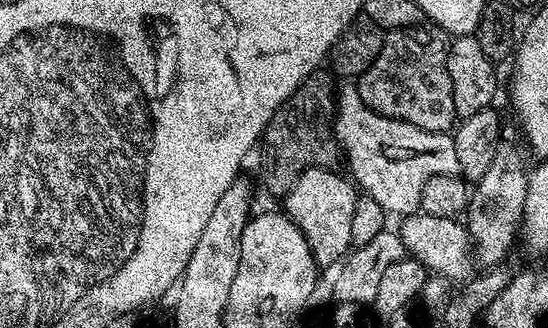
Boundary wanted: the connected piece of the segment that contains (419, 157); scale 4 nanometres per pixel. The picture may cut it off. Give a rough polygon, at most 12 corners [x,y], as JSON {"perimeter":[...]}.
{"perimeter":[[336,94],[359,191],[396,218],[435,175],[460,172],[453,137]]}

